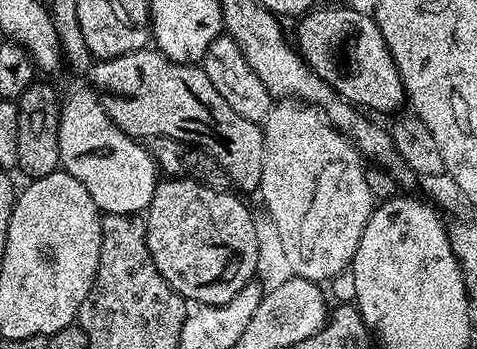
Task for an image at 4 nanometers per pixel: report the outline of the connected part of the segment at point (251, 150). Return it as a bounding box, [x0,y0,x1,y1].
[93,48,263,189]

